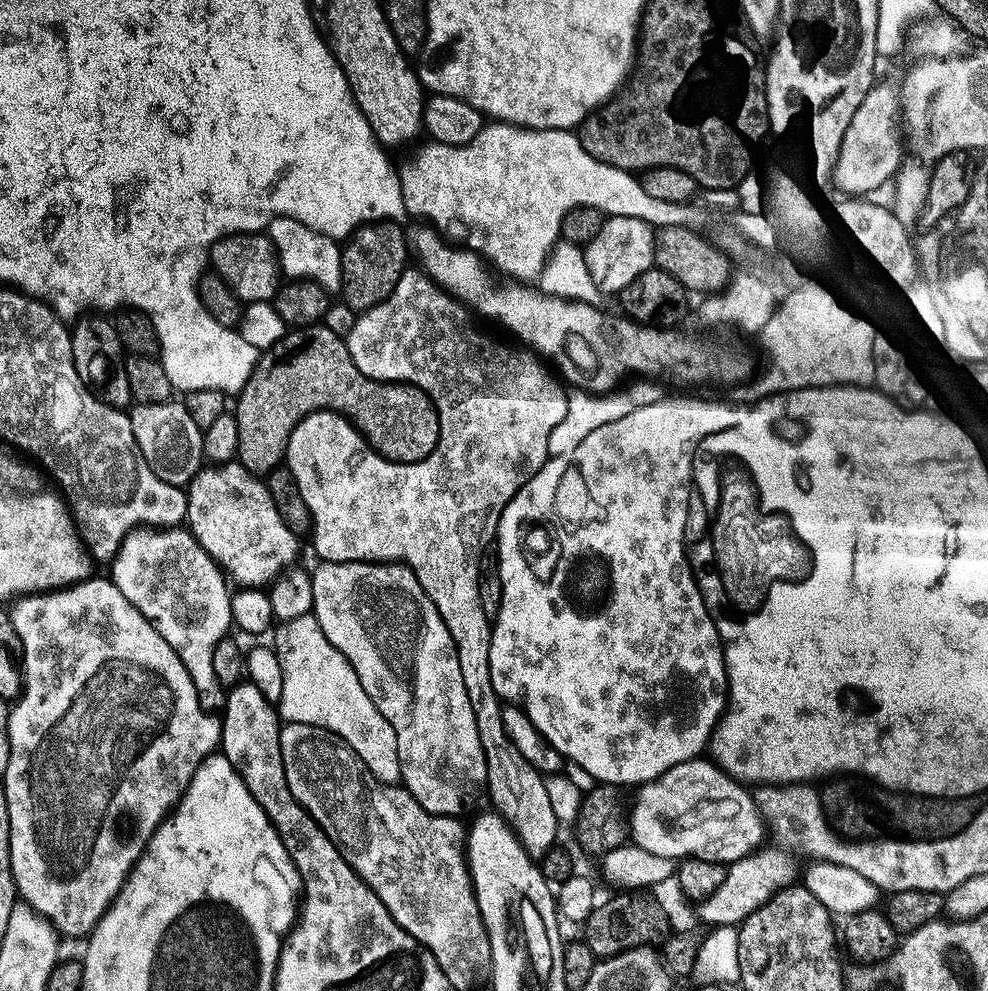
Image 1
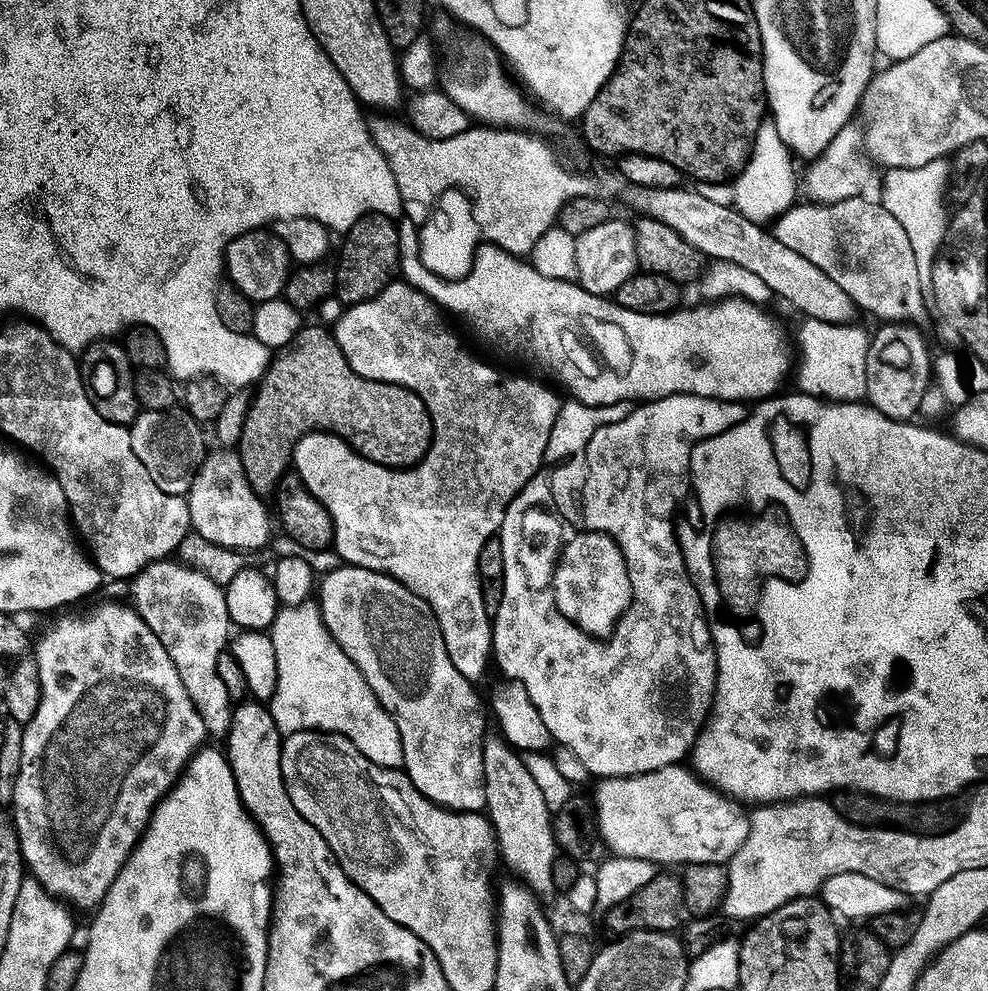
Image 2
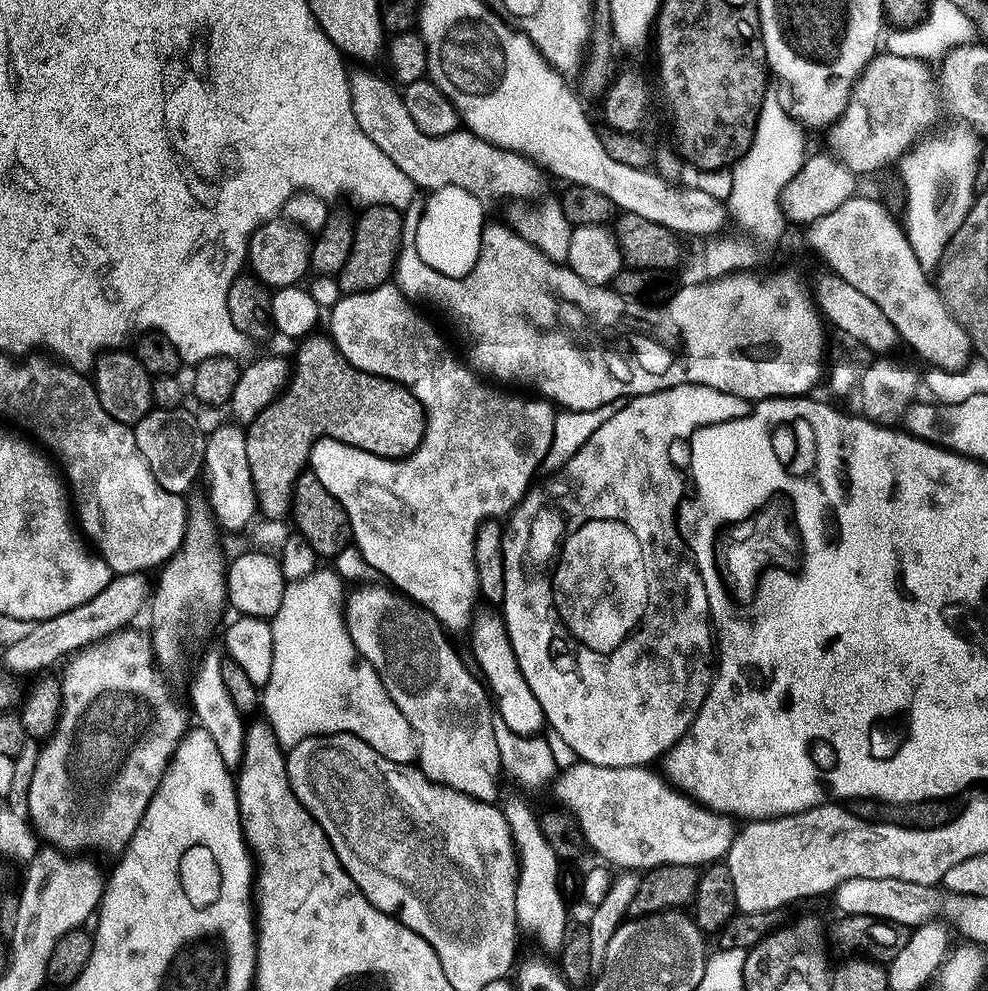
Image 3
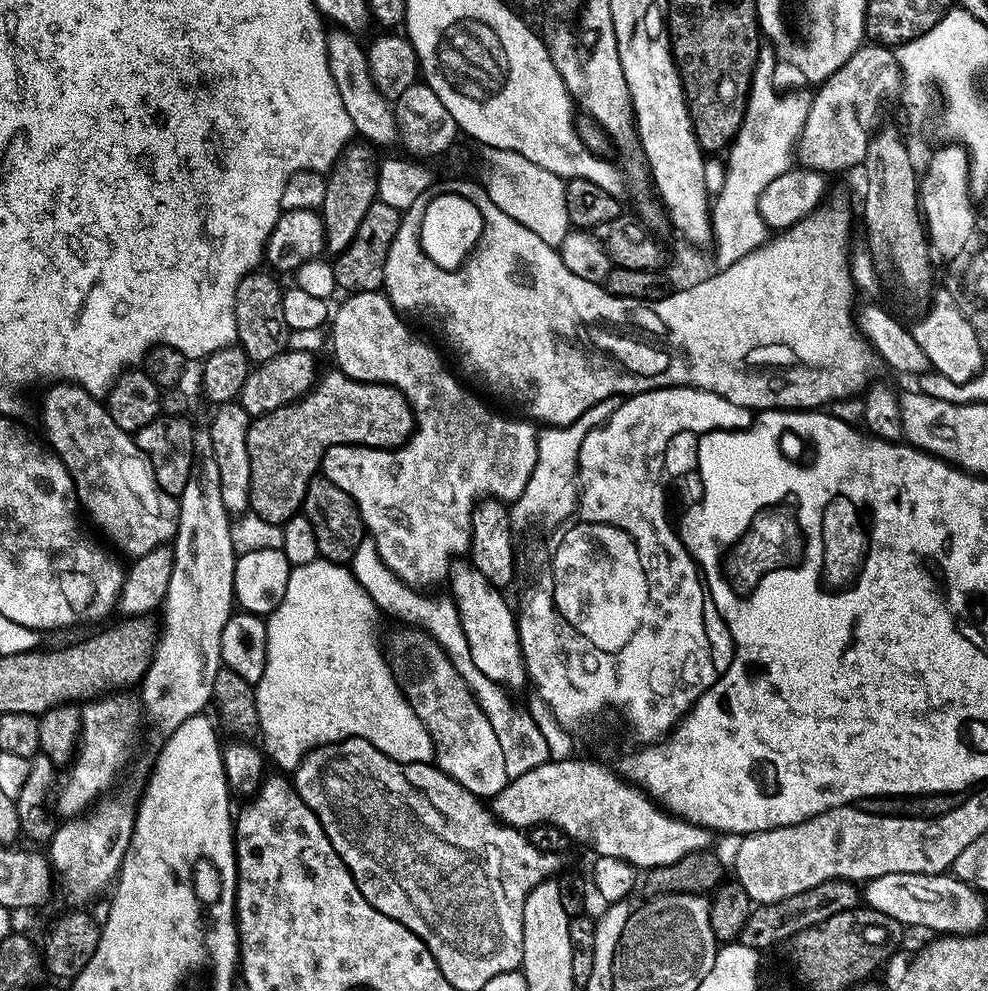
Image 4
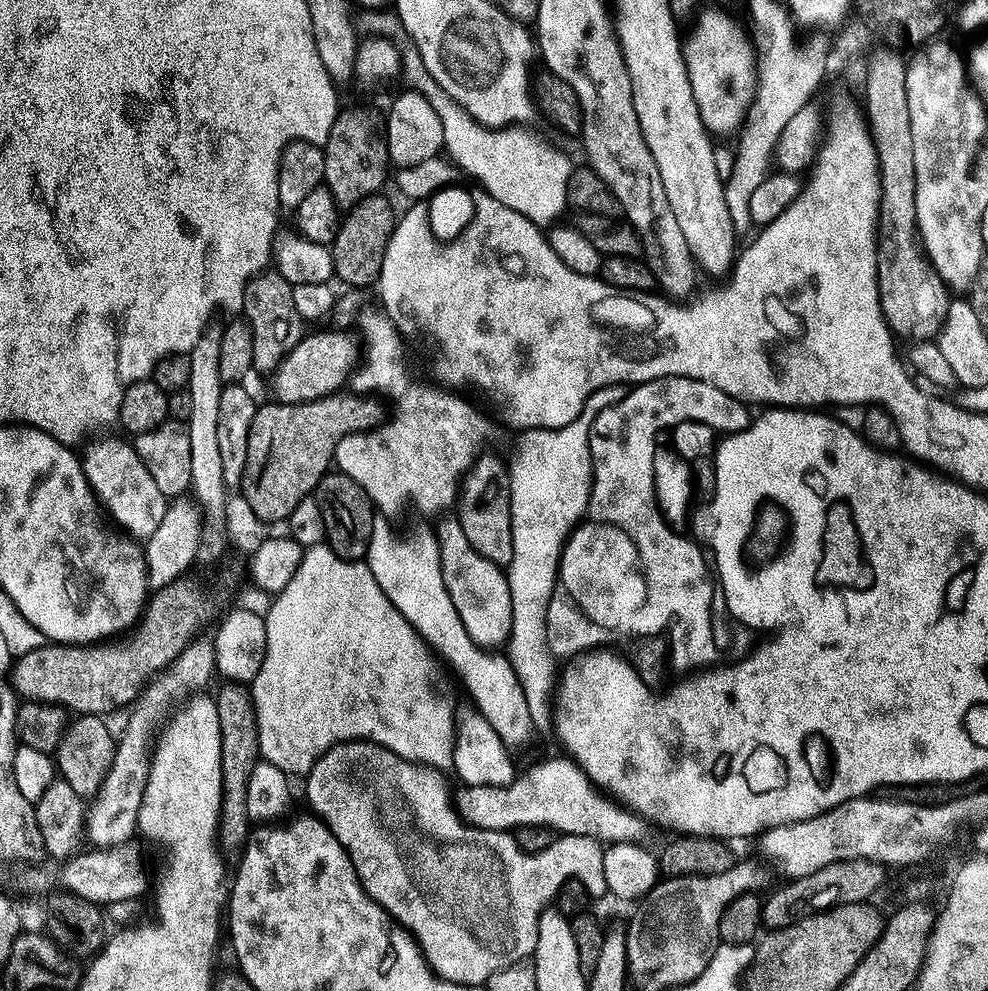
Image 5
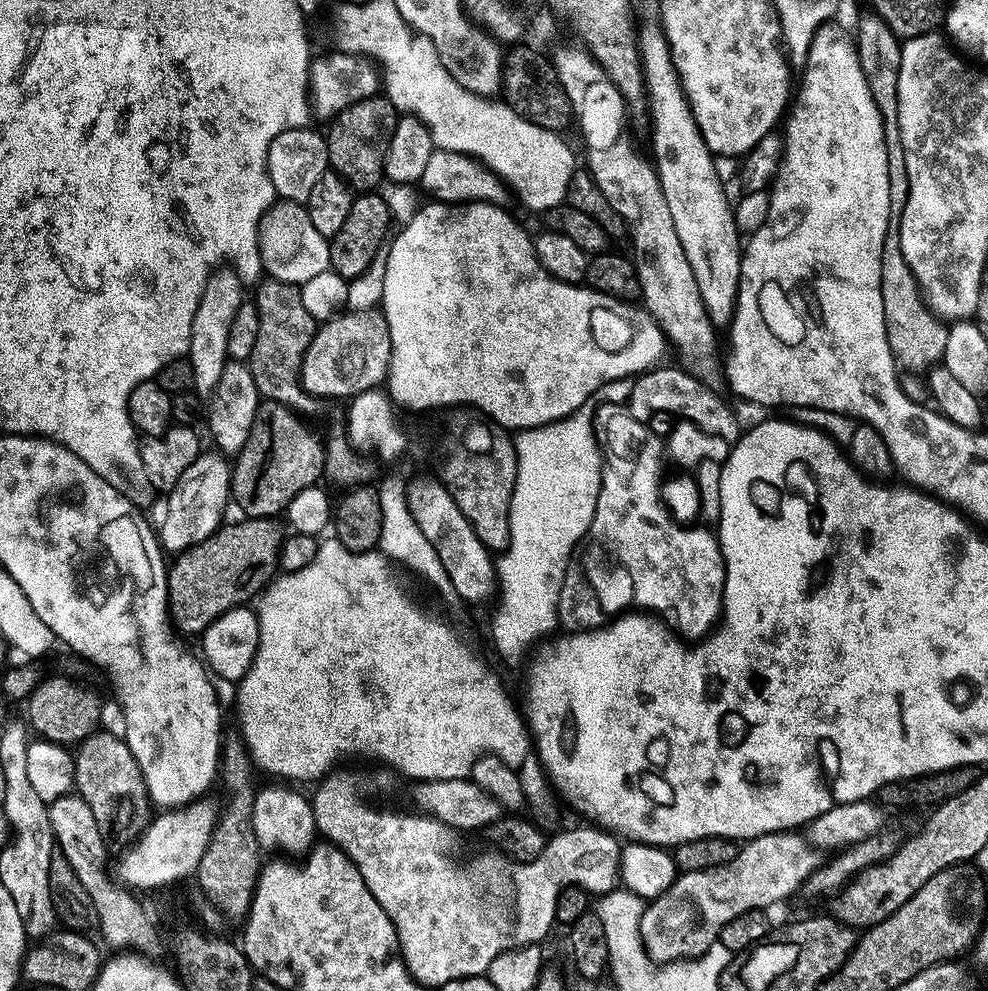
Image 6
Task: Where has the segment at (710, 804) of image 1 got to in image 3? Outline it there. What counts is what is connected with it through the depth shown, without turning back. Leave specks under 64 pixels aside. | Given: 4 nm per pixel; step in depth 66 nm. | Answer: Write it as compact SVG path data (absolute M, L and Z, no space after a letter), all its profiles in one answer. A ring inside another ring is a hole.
M578 762L563 769L554 781L556 800L560 803L557 805L578 822L585 845L591 851L593 848L602 859L609 860L604 861L609 865L617 864L617 869L647 870L662 867L663 864L707 866L723 861L738 831L737 825L732 825L735 824L733 817L697 804L691 796L673 788L659 771L656 773L652 770L648 766L611 768Z

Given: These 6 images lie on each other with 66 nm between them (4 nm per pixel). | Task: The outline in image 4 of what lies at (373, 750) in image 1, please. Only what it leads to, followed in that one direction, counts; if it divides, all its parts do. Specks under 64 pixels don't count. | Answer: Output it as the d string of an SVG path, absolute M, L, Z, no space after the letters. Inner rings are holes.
M317 558L293 567L282 602L266 617L266 666L262 678L254 684L259 735L264 736L262 748L267 759L280 767L277 769L294 770L311 748L350 738L362 738L403 764L433 759L430 734L396 683L381 641L376 641L376 616L378 609L370 594L345 565Z

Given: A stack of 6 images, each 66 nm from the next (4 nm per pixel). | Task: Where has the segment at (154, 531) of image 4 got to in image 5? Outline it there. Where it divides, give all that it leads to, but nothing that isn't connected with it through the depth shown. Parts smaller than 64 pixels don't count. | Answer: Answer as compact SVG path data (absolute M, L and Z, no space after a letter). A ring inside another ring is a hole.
M112 434L101 435L104 436L101 440L83 445L85 448L84 452L82 451L82 467L85 478L88 480L89 487L102 501L103 507L109 513L112 511L116 515L115 523L131 539L137 542L147 541L162 523L170 503L169 497L164 496L162 490L158 490L154 478L150 478L150 470L146 470L135 447L129 441L127 444L116 436L108 435Z

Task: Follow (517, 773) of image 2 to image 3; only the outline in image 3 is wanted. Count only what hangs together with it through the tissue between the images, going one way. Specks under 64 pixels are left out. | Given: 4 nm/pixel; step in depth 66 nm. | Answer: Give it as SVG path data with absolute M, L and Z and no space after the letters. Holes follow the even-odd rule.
M512 796L502 804L508 829L512 831L512 843L516 846L518 875L516 877L516 922L521 933L529 932L546 951L559 953L564 937L570 931L568 908L560 893L560 868L552 843L544 837L538 816L520 796Z

